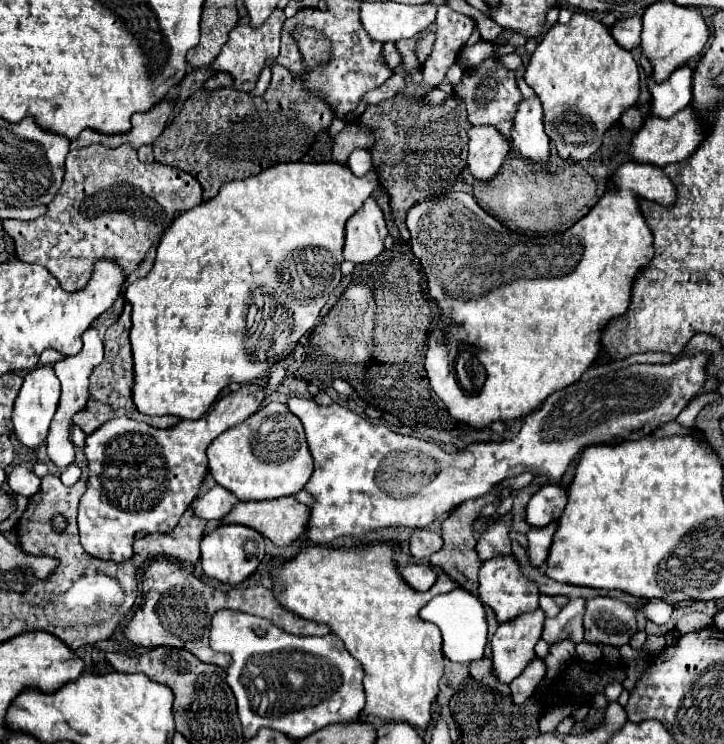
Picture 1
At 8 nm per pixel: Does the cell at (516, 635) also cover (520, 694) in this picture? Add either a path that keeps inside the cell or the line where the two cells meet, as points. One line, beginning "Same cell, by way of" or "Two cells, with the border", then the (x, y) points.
Two cells, with the border (509, 685), (523, 672), (529, 665), (529, 662), (533, 661), (533, 658), (536, 657)

